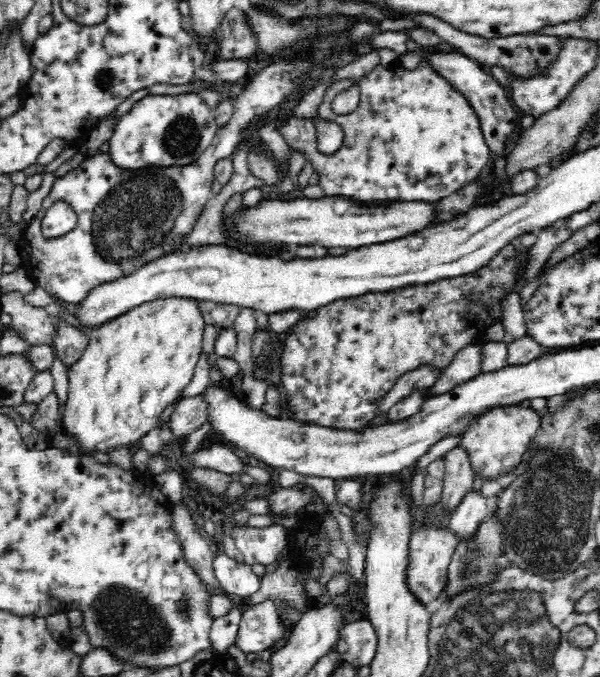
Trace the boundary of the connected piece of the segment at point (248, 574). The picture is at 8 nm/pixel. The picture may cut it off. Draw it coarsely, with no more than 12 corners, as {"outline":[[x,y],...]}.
{"outline":[[224,552],[214,571],[227,594],[248,600],[261,587],[252,566]]}

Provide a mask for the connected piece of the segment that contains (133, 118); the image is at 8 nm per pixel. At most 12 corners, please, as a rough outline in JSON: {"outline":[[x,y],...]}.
{"outline":[[196,93],[148,95],[116,123],[118,169],[186,166],[210,146]]}

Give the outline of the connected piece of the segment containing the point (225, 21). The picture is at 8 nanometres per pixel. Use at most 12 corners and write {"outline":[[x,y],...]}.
{"outline":[[245,10],[222,19],[217,59],[255,56],[257,40]]}

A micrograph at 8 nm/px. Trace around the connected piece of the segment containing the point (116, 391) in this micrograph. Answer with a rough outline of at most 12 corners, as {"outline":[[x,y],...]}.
{"outline":[[200,301],[134,306],[69,367],[63,433],[140,441],[203,352]]}

